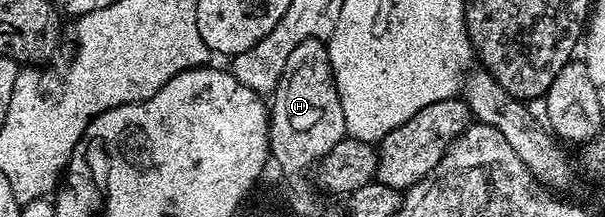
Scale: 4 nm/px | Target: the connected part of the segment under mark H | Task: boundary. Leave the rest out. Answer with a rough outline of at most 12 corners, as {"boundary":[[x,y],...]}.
{"boundary":[[326,40],[289,51],[269,101],[280,170],[347,136]]}

